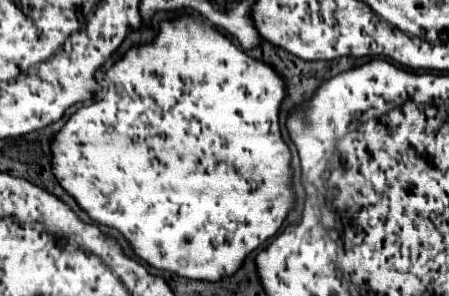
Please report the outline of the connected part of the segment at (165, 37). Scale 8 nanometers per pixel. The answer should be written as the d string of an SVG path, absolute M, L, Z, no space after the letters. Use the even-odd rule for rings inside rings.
M183 16L179 20L161 22L161 30L147 46L133 46L109 72L109 92L101 102L79 108L69 122L57 132L53 148L53 172L59 184L79 202L79 206L99 224L117 228L127 236L135 254L159 270L169 270L193 280L219 280L231 276L245 256L259 248L267 238L275 236L281 228L287 212L293 208L295 194L291 190L291 154L285 146L279 130L279 108L285 98L285 84L281 76L267 64L249 58L231 40L219 34L211 24Z

